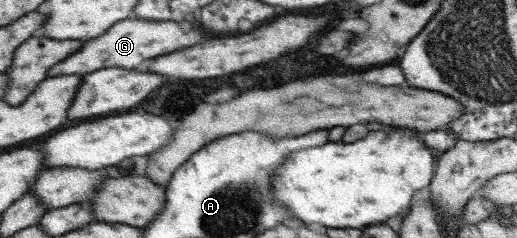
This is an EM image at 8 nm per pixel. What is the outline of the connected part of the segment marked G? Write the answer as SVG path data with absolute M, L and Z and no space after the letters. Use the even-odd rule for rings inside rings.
M124 19L120 23L114 23L104 35L90 39L84 43L82 49L78 49L72 57L64 59L62 63L56 63L50 68L50 75L46 77L58 77L58 75L84 75L102 67L124 67L124 69L134 69L146 59L172 53L182 47L196 45L204 39L204 31L200 29L190 29L190 31L178 31L178 23L168 23L168 21L142 21L142 19Z

